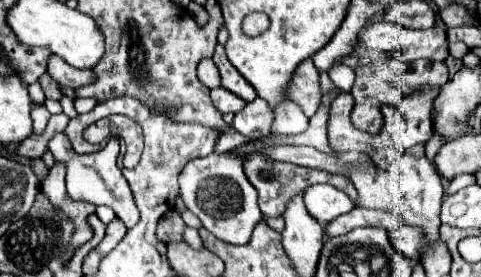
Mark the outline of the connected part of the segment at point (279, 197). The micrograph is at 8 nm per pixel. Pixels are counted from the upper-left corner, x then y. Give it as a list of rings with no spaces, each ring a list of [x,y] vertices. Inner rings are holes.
[[[250,154],[250,156],[246,158],[244,170],[246,170],[246,176],[248,176],[250,184],[252,184],[252,186],[258,190],[258,194],[260,194],[260,212],[262,212],[262,218],[282,216],[288,200],[292,200],[292,196],[296,196],[296,194],[304,194],[304,190],[306,190],[308,186],[312,186],[312,184],[332,184],[332,186],[336,186],[338,190],[346,192],[352,200],[356,198],[354,186],[350,186],[350,188],[340,188],[340,184],[336,182],[336,180],[342,180],[344,176],[336,176],[336,174],[330,174],[330,172],[324,172],[324,170],[316,170],[316,168],[302,168],[302,166],[296,166],[296,164],[276,162],[276,160],[264,158],[262,154],[256,154],[256,156]]]

